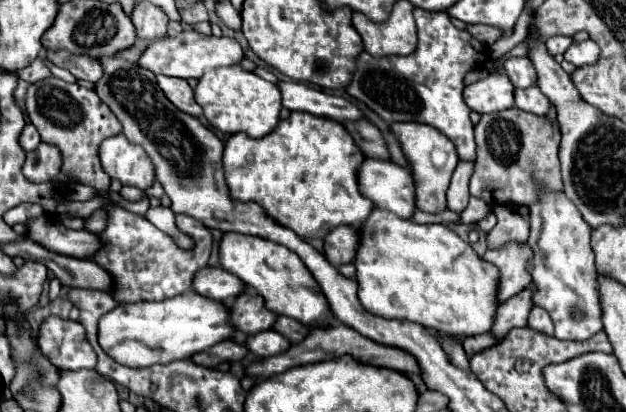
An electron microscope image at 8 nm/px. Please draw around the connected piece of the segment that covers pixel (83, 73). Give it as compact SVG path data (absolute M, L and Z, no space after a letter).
M46 51L46 57L54 65L58 65L62 69L68 69L78 79L92 81L92 83L102 79L102 63L98 59L92 59L92 57L86 57L86 55L72 55L68 51L56 51L56 53Z

